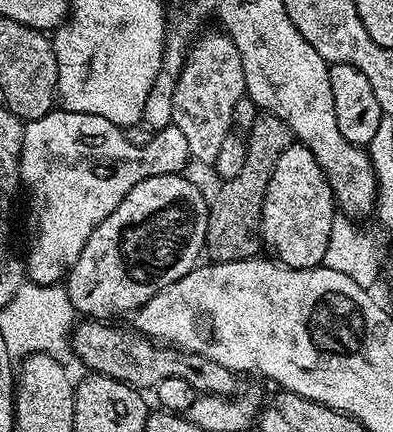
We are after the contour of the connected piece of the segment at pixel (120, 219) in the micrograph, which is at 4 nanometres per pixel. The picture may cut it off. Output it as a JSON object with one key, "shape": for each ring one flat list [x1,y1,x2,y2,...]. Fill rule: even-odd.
{"shape":[[154,173,140,177,138,181,124,194,114,212,97,224,93,236,89,236,85,248,81,248,77,264,71,266,65,279,67,294,76,311,88,319,111,320,114,314,130,315,160,290,195,269,204,253,207,244,208,195,203,195,183,174]]}

